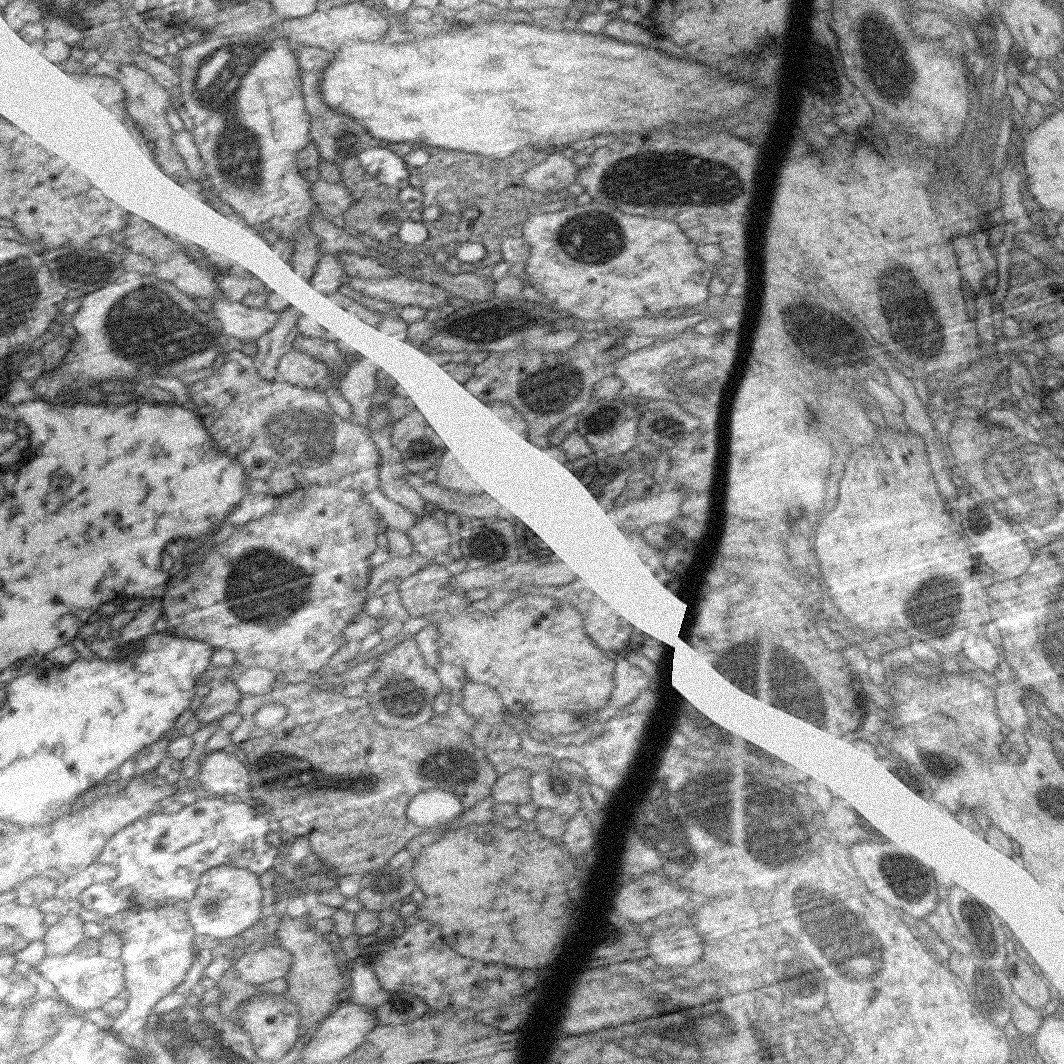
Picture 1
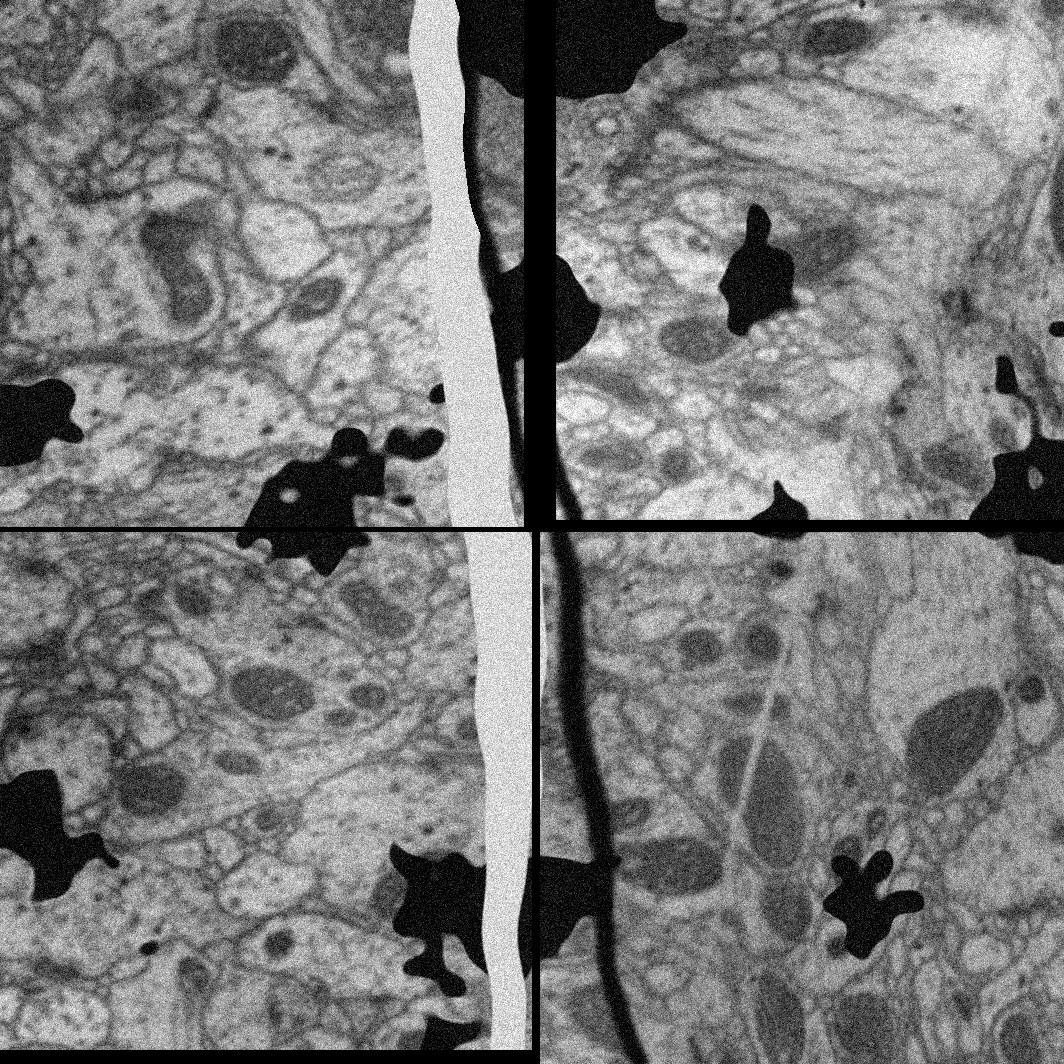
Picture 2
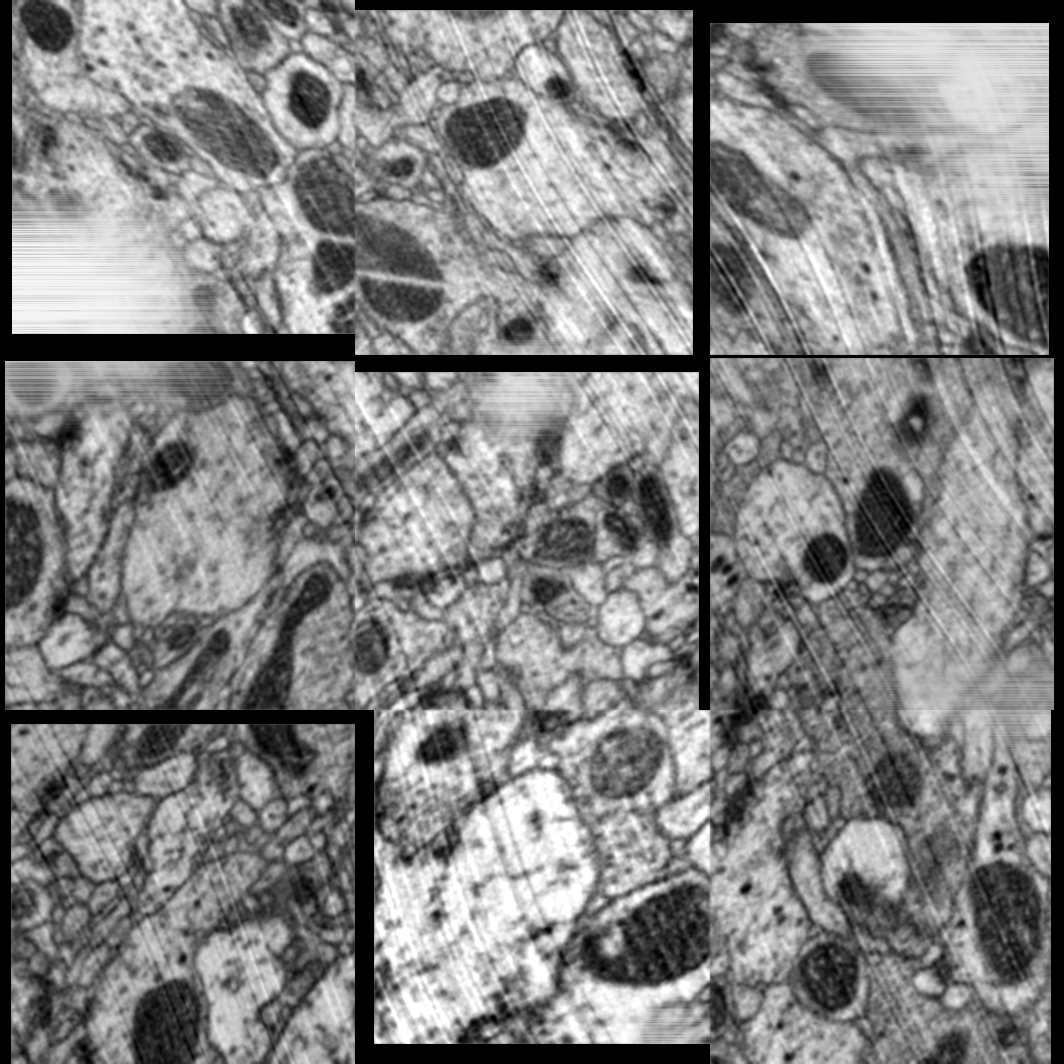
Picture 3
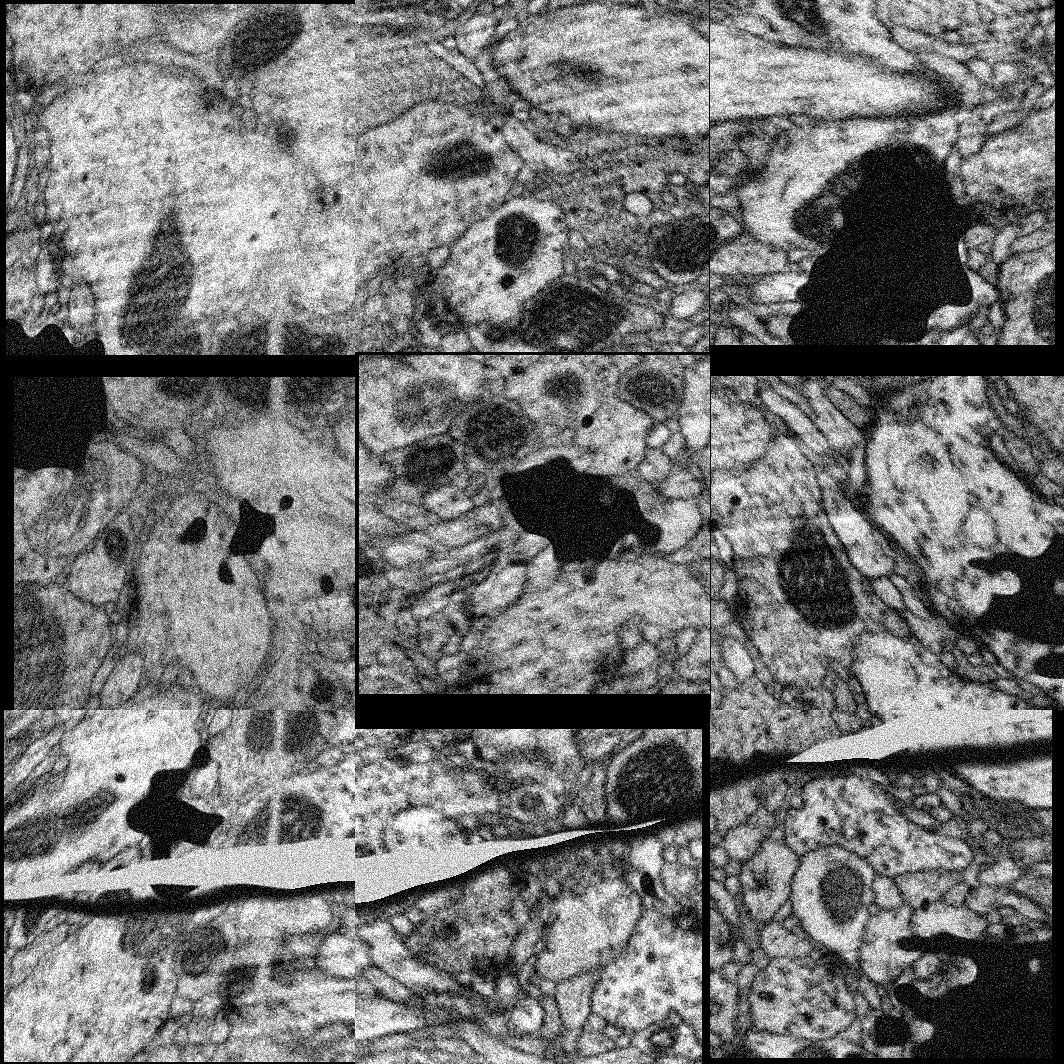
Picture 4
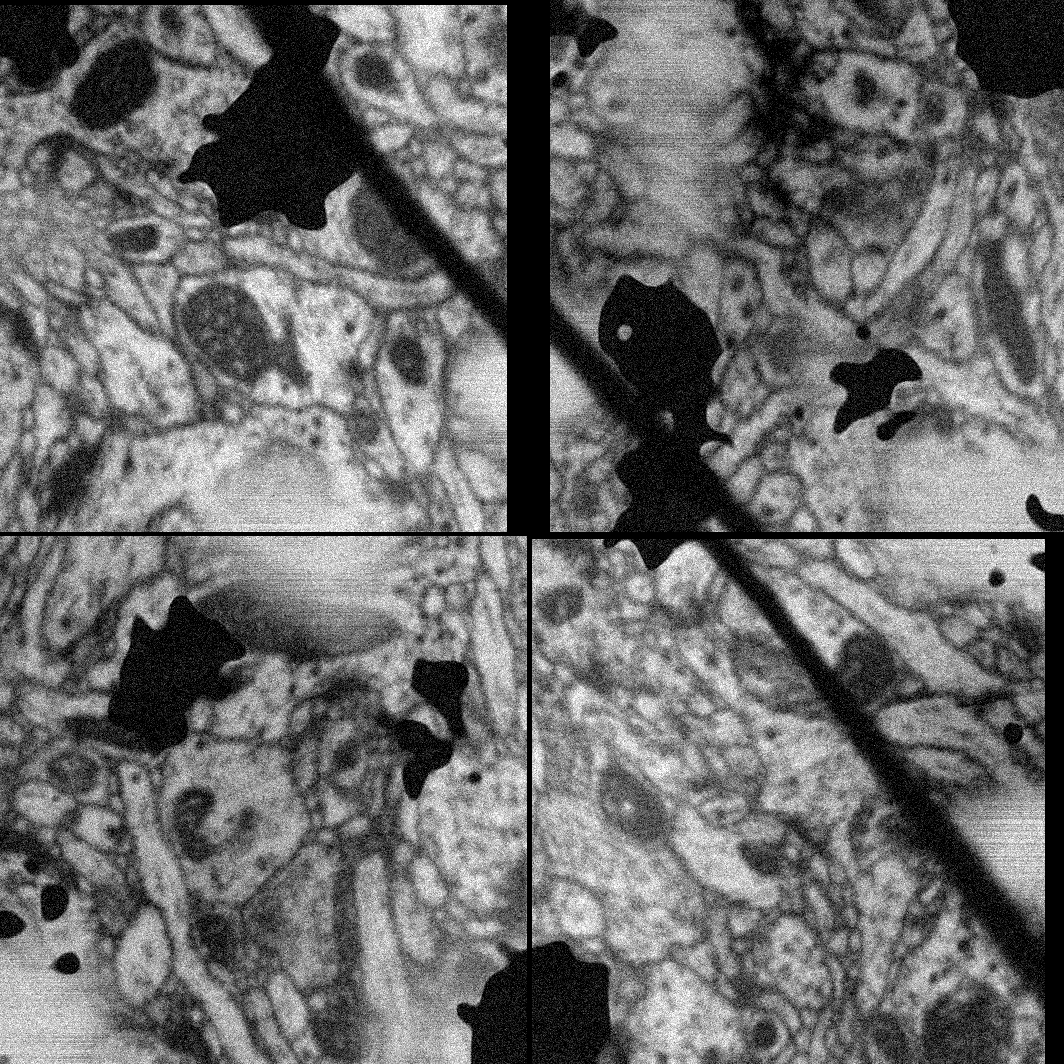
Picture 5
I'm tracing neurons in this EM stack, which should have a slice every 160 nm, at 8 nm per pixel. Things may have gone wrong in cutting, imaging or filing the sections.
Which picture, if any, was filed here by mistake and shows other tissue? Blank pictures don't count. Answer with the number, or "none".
5

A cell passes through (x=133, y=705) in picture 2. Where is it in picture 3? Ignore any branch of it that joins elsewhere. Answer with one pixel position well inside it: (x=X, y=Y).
(x=172, y=775)

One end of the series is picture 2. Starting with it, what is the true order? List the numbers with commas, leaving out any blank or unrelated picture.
2, 3, 1, 4

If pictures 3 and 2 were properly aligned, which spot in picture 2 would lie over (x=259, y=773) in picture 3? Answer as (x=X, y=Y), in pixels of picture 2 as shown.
(x=169, y=652)

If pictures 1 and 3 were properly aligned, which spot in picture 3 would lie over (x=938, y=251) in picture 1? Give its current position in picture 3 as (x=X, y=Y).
(x=849, y=205)

